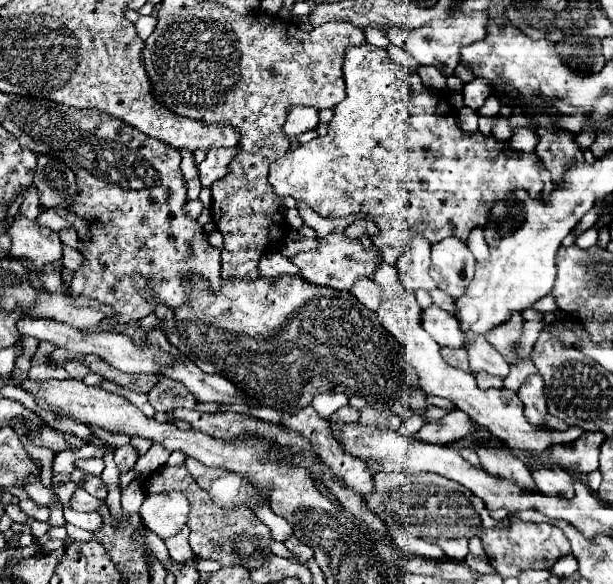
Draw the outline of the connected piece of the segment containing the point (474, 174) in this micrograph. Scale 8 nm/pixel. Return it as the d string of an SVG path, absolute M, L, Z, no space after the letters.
M363 44L363 46L351 46L347 48L345 52L345 62L343 62L343 74L345 74L345 100L339 102L335 108L333 108L333 120L329 122L329 134L327 136L319 136L295 150L289 150L285 156L281 156L279 160L275 160L271 164L271 176L269 176L269 182L275 192L282 195L293 196L295 200L303 200L307 202L319 216L323 218L343 218L343 216L351 216L351 214L365 214L367 220L371 220L377 228L379 228L379 234L377 236L371 236L371 244L373 248L363 248L361 240L349 240L345 232L331 232L327 234L325 238L317 238L319 240L319 248L315 250L305 250L305 252L299 252L295 256L291 256L289 260L299 268L299 276L315 286L329 286L329 288L335 288L335 290L351 290L351 286L359 280L359 278L373 278L373 272L377 268L377 264L381 260L385 260L387 264L391 266L397 266L397 260L399 260L399 250L403 250L403 240L413 240L415 236L425 236L429 240L429 244L437 244L441 242L443 238L447 236L455 236L459 238L461 242L467 242L469 240L469 234L475 226L479 228L485 228L485 224L489 222L491 218L491 206L495 200L505 200L509 196L509 192L513 194L515 190L525 190L531 198L539 198L541 190L543 190L543 182L539 178L539 172L545 168L543 162L539 160L539 156L535 152L531 154L523 154L515 148L509 146L509 140L499 140L495 138L493 134L485 136L481 132L475 132L475 134L467 134L463 132L457 124L455 124L455 116L445 110L449 108L447 104L447 98L425 88L417 76L415 70L409 70L409 68L403 68L399 64L395 64L389 54L383 50L383 48L377 48L377 46L371 46L371 44Z

